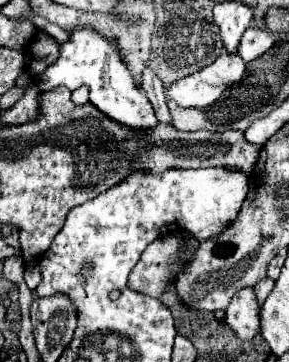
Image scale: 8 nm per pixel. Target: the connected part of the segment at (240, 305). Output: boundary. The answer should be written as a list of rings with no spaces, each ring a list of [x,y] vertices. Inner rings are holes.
[[[252,288],[240,290],[230,302],[230,314],[224,320],[240,340],[252,340],[260,332],[260,306]]]

